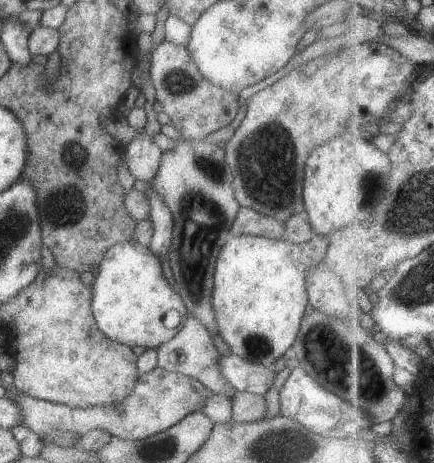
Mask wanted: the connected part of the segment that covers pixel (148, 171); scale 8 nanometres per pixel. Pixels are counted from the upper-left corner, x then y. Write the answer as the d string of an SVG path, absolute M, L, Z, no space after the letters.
M142 129L123 148L123 163L134 180L148 183L159 168L161 149L152 142L153 136L148 136Z

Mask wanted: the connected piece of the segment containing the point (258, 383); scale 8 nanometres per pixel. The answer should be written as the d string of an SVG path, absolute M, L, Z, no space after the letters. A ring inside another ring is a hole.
M219 355L219 358L217 358L217 370L219 370L219 374L223 376L225 382L231 384L231 386L239 392L246 392L253 395L264 396L274 382L279 369L280 367L276 369L276 362L263 366L263 364L259 364L259 362L243 360L235 355Z

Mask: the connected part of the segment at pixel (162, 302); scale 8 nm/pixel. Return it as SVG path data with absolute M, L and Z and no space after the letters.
M133 240L114 244L105 251L94 277L91 314L97 330L109 340L129 347L156 349L183 328L186 306L167 283L157 256L148 247Z

